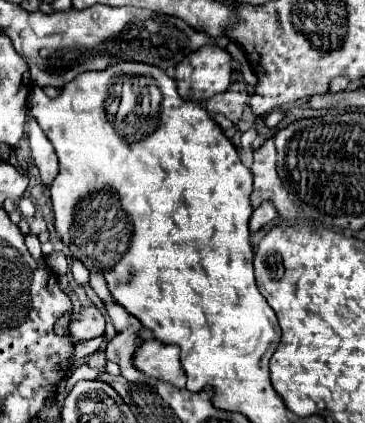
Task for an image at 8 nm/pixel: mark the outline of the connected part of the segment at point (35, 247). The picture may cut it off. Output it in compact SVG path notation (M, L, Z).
M27 233L27 235L25 235L25 245L27 245L29 253L31 253L37 261L43 261L43 255L41 255L41 243L39 243L39 239L37 239L35 233Z

